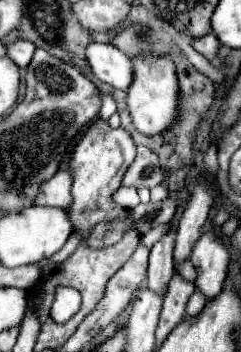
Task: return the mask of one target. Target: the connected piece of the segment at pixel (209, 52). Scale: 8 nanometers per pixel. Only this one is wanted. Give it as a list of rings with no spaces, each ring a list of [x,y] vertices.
[[[206,34],[206,36],[198,38],[198,40],[192,40],[192,46],[194,46],[194,50],[200,52],[206,60],[214,60],[216,54],[218,54],[218,50],[220,50],[220,42],[218,42],[218,38],[216,38],[214,34]]]

